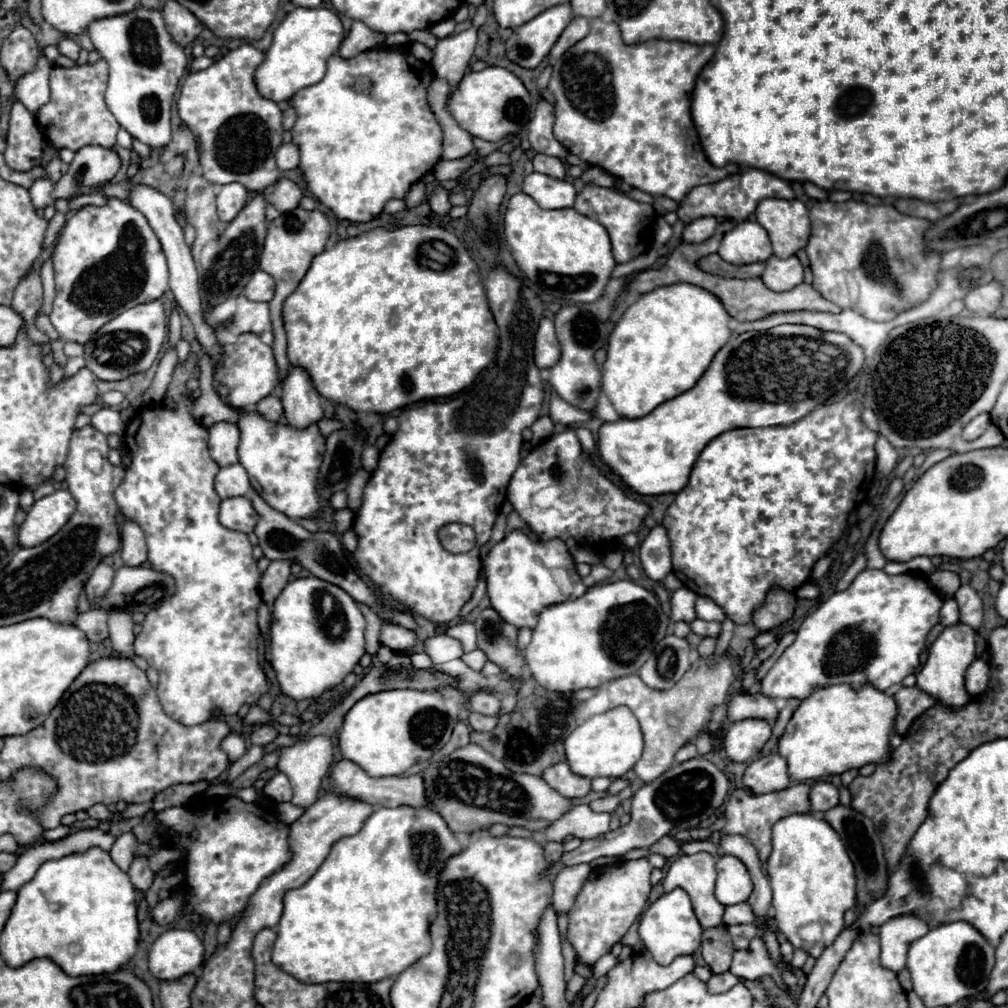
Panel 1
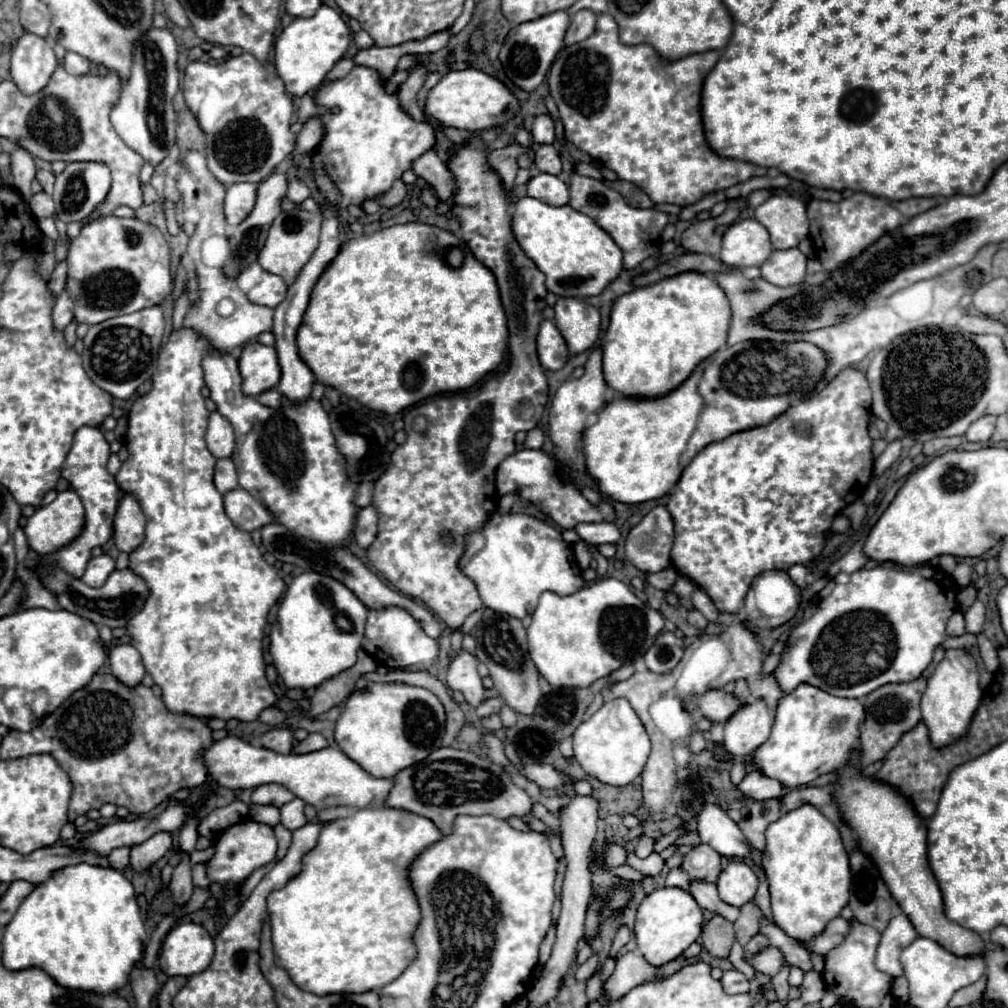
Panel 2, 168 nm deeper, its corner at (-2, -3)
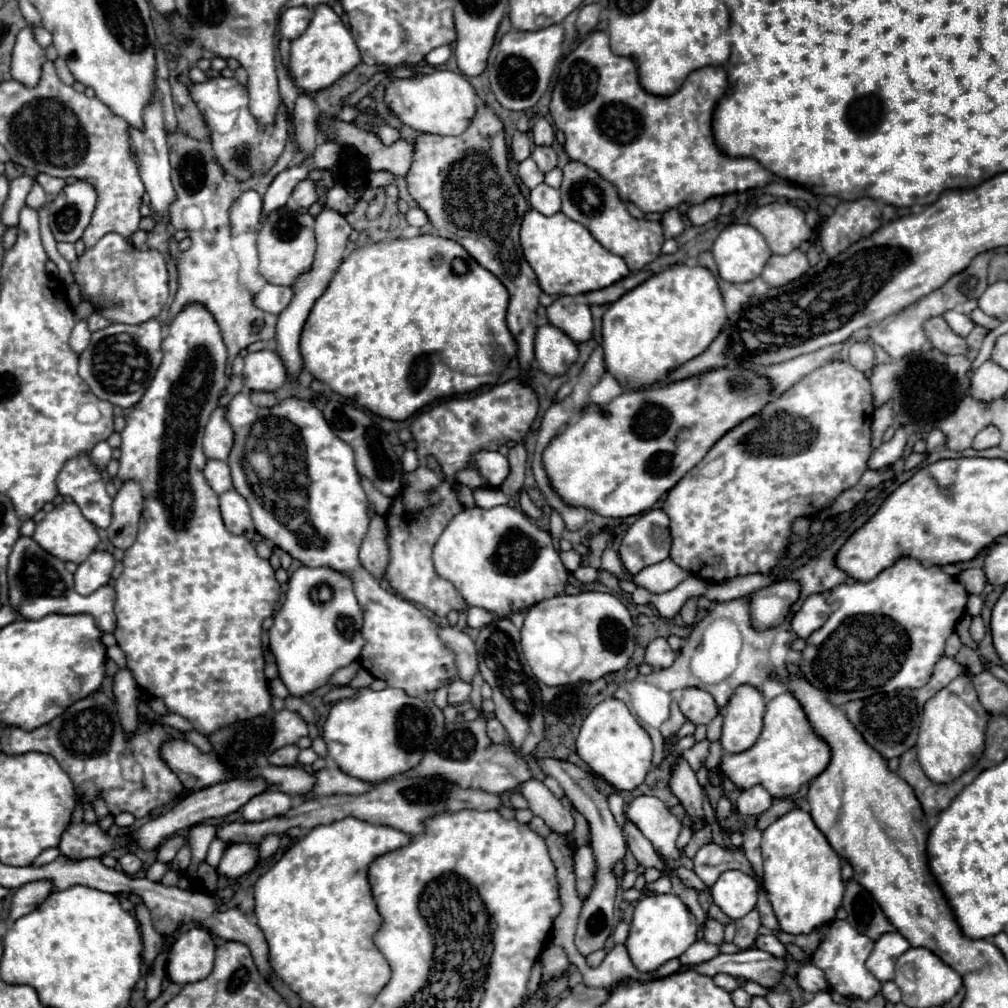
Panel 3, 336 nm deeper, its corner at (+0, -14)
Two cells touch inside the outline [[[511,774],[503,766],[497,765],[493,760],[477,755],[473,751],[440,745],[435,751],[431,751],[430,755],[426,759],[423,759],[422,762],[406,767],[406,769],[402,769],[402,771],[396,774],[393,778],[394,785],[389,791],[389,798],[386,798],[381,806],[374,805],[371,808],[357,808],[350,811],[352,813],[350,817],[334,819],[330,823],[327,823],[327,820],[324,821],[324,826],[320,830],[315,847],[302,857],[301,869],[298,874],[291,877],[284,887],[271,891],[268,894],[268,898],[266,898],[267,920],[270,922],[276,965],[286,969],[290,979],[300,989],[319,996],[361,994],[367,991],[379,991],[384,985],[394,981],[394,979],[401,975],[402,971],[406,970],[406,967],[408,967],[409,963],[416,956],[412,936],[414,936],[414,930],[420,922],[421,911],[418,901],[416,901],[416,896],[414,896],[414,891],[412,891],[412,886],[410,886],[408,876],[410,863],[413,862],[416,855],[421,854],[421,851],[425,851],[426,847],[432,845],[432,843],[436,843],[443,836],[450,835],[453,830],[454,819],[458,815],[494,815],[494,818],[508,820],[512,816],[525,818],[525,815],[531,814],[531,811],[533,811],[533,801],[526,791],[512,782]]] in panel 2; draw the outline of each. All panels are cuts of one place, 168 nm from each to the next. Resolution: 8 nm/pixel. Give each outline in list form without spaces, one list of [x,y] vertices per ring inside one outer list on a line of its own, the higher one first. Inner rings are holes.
[[[440,745],[422,762],[396,774],[389,798],[381,806],[427,817],[443,836],[452,833],[458,815],[494,815],[494,818],[505,820],[512,816],[525,818],[533,811],[533,801],[526,791],[512,782],[511,774],[503,766],[473,751]]]
[[[374,805],[371,808],[357,808],[350,811],[350,813],[352,815],[344,817],[344,819],[334,819],[330,823],[327,823],[327,820],[324,821],[324,826],[320,830],[315,847],[302,857],[301,869],[298,874],[291,877],[284,887],[271,891],[268,894],[268,898],[266,898],[267,920],[270,922],[276,965],[286,969],[290,979],[300,989],[319,996],[379,991],[384,985],[394,981],[394,979],[401,975],[402,971],[406,970],[406,967],[416,956],[412,936],[414,936],[414,930],[421,919],[420,906],[418,906],[418,901],[416,901],[416,896],[414,896],[414,891],[412,891],[412,886],[410,886],[409,866],[416,855],[421,854],[421,851],[425,851],[426,847],[436,843],[443,837],[438,827],[434,826],[430,819],[410,813],[410,811],[404,811],[403,809]]]

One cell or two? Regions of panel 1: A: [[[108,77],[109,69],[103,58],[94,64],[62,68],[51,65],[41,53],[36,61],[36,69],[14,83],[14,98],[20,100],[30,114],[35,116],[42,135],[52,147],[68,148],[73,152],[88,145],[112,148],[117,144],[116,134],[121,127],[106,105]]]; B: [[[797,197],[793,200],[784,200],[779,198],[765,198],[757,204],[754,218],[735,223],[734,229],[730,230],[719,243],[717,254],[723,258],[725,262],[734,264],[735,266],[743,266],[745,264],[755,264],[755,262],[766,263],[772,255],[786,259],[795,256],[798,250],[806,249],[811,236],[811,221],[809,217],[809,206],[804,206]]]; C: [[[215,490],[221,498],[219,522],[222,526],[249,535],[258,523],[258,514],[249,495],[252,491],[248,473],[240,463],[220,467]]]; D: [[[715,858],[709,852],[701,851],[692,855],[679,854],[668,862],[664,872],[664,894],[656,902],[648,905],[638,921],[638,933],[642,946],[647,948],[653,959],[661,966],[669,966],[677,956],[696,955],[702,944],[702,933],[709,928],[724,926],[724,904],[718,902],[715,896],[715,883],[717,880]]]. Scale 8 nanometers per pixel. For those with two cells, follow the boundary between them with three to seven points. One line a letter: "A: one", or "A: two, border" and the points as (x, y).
A: two, border (53, 65), (48, 72), (50, 97), (35, 116)
B: two, border (753, 219), (767, 233), (773, 254)
C: two, border (248, 497), (236, 496), (221, 499)
D: two, border (664, 893), (676, 887), (683, 889), (691, 901), (695, 917), (703, 930)

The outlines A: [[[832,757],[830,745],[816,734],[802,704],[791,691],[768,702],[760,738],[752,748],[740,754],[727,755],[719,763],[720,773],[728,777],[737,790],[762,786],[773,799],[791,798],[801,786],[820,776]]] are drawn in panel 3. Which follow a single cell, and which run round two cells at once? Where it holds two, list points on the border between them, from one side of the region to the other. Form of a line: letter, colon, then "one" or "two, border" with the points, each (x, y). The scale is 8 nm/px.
A: one

